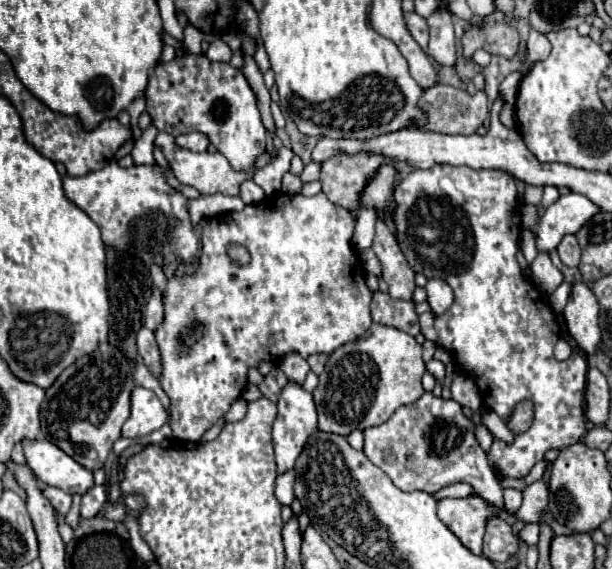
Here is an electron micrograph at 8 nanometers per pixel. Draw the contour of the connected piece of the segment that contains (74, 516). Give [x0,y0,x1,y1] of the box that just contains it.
[65,495,81,529]

